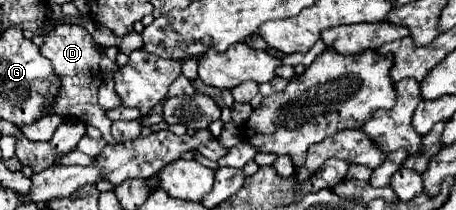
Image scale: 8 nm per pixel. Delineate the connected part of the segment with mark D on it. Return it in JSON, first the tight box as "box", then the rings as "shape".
{"box":[40,24,117,145],"shape":[[[56,24],[56,28],[46,34],[44,44],[40,46],[40,54],[52,62],[54,74],[60,76],[60,82],[62,82],[58,96],[48,106],[48,110],[42,108],[42,114],[48,112],[48,114],[58,114],[58,116],[78,118],[86,124],[100,128],[100,132],[102,132],[102,136],[108,145],[117,144],[117,141],[112,138],[112,132],[110,132],[112,120],[106,118],[106,110],[102,106],[98,106],[98,102],[96,102],[102,76],[100,76],[100,68],[98,68],[100,54],[96,50],[96,42],[92,40],[92,36],[82,26]]]}

